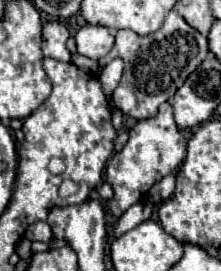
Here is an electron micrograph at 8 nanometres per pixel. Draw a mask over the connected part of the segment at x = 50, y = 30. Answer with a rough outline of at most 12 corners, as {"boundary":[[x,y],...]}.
{"boundary":[[60,21],[42,27],[44,58],[70,61],[68,27]]}

